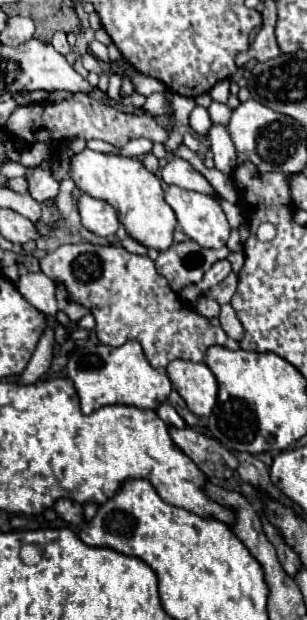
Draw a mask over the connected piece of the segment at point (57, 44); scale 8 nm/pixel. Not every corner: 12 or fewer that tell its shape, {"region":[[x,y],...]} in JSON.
{"region":[[58,31],[52,45],[58,53],[68,55],[70,45],[66,41],[66,33]]}

